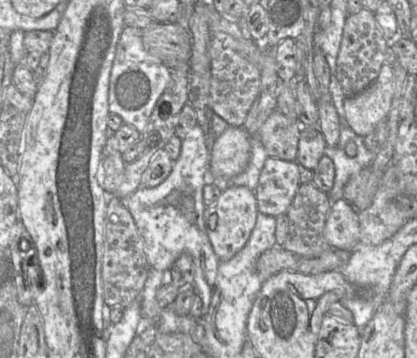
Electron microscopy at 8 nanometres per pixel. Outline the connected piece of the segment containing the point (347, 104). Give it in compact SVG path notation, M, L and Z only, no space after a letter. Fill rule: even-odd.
M384 63L374 82L343 102L345 121L359 136L365 137L387 117L394 93L392 68Z

